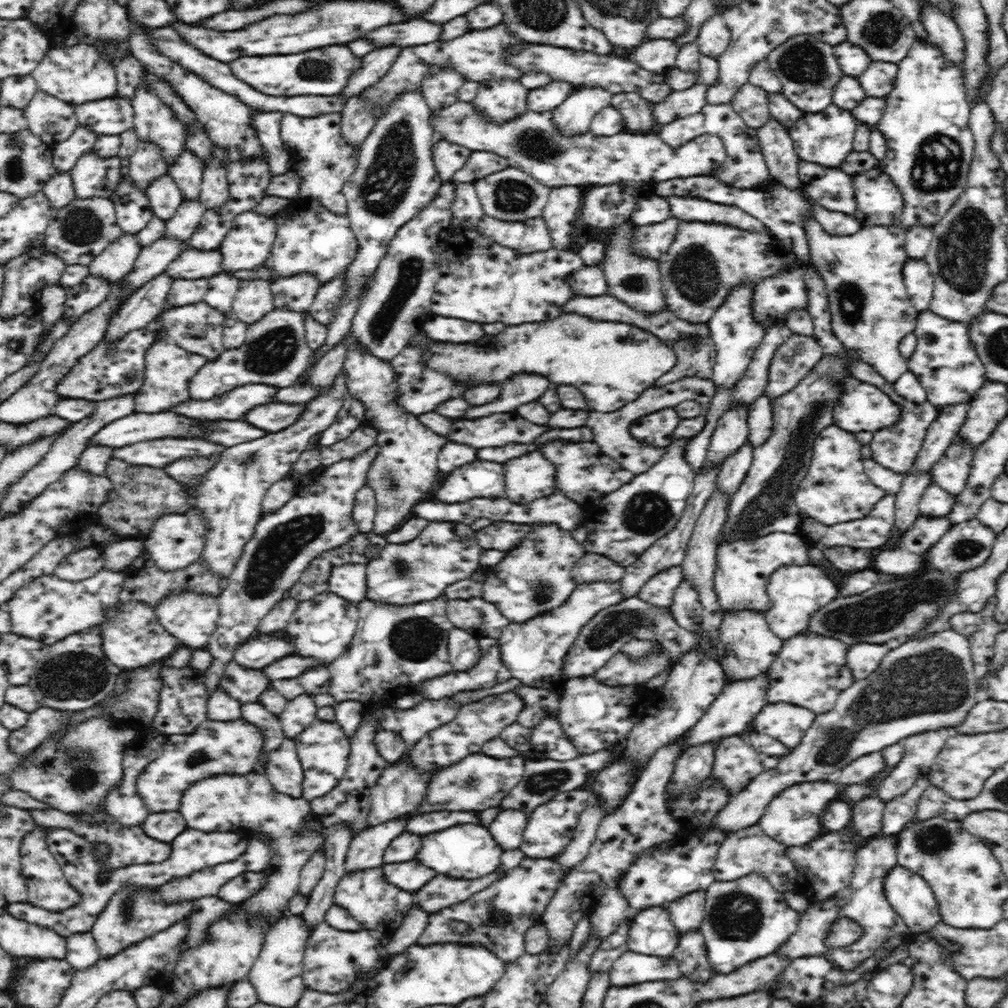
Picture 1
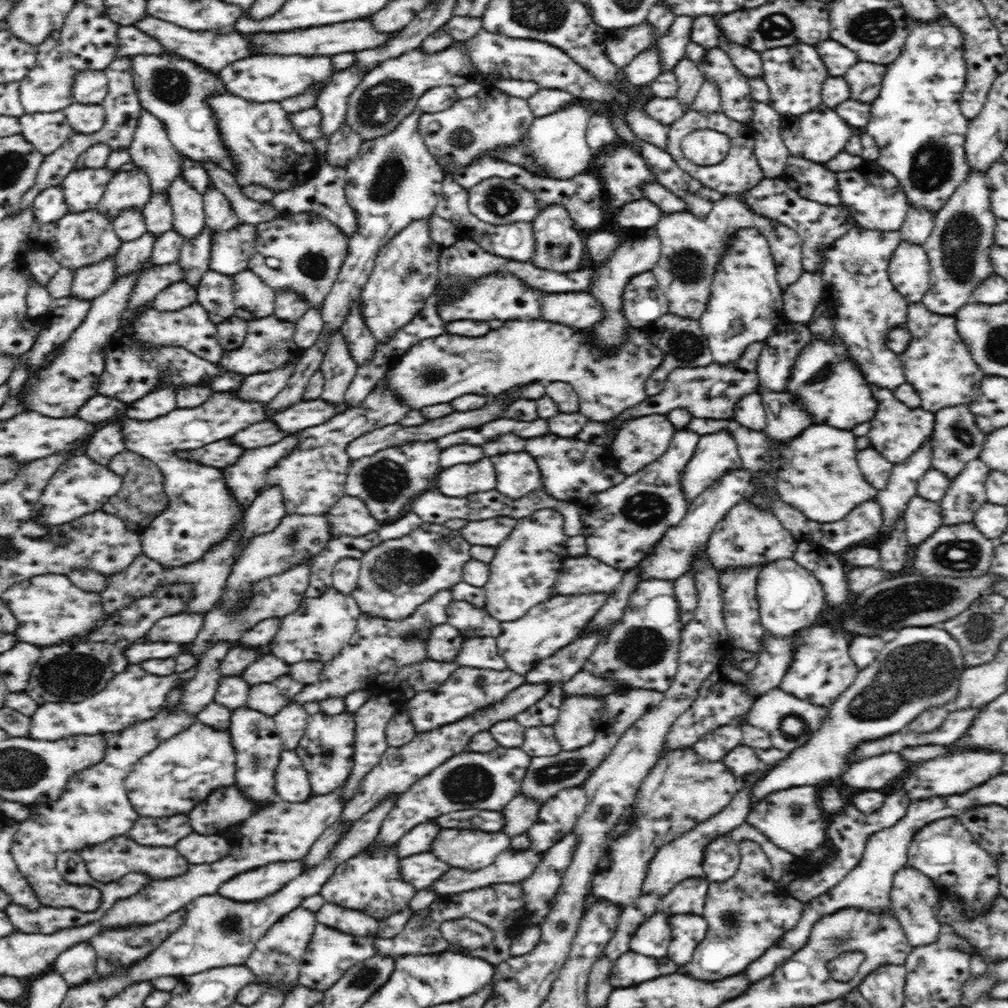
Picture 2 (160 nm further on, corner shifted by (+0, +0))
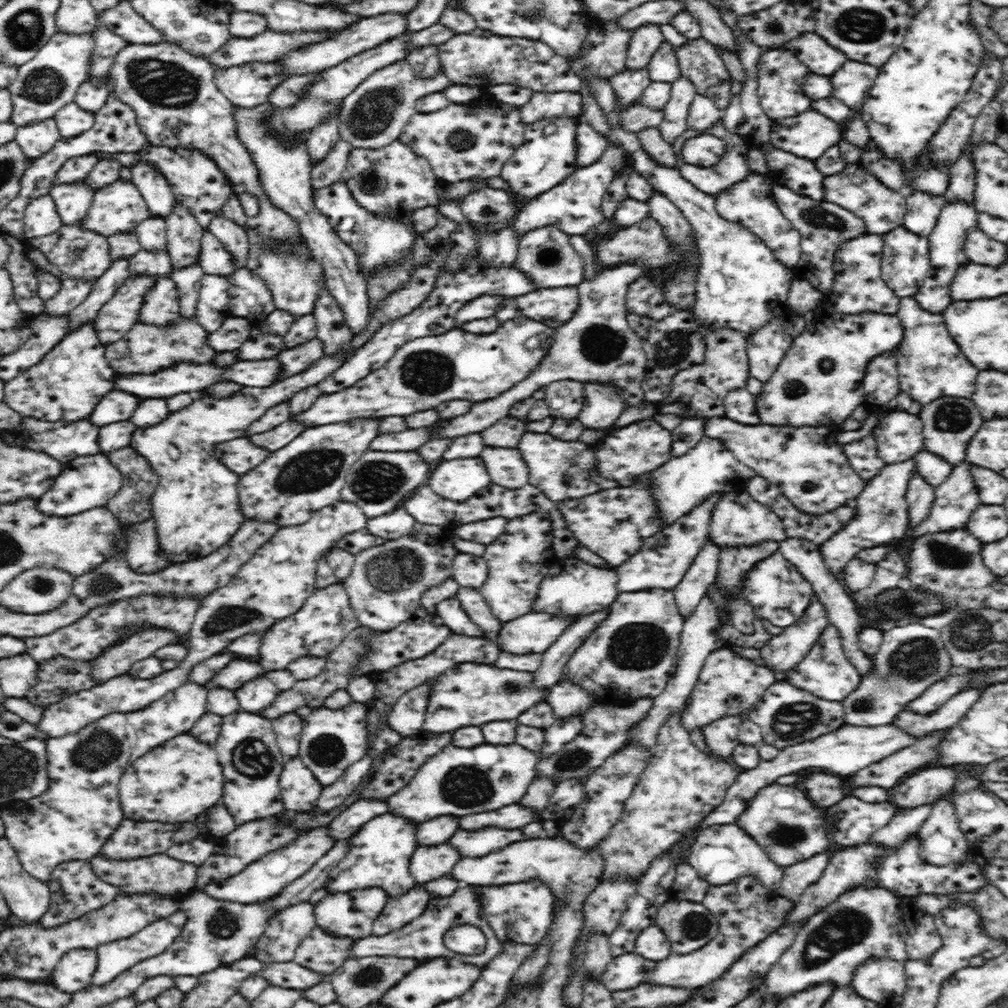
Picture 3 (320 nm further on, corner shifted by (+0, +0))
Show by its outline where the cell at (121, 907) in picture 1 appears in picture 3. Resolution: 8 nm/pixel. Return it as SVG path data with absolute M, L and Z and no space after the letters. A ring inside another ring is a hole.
M178 909L174 914L152 922L146 928L143 928L140 932L136 932L136 934L128 938L122 938L96 946L97 967L92 976L91 985L106 986L106 984L110 984L112 980L115 980L116 977L120 976L128 968L132 968L132 966L138 964L138 962L145 958L152 958L152 956L162 954L176 940L176 937L183 932L187 920L186 913Z

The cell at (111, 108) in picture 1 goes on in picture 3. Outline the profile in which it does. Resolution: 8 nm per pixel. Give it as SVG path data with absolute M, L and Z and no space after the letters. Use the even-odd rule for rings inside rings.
M74 101L63 106L54 116L61 138L78 136L90 130L95 123L95 113L82 110Z

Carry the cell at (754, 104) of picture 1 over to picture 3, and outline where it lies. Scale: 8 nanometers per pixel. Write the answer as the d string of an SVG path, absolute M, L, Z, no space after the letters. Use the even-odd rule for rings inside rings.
M704 38L689 40L675 48L681 74L693 82L697 94L711 98L723 111L730 102L732 76L716 47Z

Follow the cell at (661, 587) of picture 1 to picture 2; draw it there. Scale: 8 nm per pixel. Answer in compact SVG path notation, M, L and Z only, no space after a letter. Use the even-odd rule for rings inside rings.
M674 580L640 581L634 592L629 596L628 606L624 609L621 619L611 626L604 638L596 645L593 653L587 658L584 671L603 676L609 680L615 680L618 684L616 690L627 690L628 687L637 687L644 690L656 690L664 692L668 690L675 679L679 665L679 644L681 633L684 631L680 623L680 609L674 595Z

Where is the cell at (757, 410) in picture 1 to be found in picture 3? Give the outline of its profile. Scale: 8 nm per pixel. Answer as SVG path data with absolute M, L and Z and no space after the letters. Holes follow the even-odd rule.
M746 389L731 390L724 398L725 417L745 425L760 424L756 397Z

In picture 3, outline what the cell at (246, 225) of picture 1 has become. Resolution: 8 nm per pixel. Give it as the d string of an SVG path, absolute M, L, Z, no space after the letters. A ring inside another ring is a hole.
M208 230L203 234L199 262L204 275L228 277L236 272L236 261Z

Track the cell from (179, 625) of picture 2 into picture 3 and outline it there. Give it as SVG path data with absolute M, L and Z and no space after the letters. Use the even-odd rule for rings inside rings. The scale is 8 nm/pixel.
M148 628L135 632L130 638L108 648L94 662L89 674L95 682L106 682L129 672L130 667L140 660L154 656L156 650L172 644L177 634L165 628Z

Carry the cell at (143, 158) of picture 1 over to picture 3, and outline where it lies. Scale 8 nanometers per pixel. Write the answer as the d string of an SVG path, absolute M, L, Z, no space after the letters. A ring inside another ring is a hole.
M119 178L116 182L97 189L93 196L92 204L81 220L80 225L84 230L97 232L108 238L118 232L135 232L138 224L146 218L150 218L149 212L142 193L131 183Z

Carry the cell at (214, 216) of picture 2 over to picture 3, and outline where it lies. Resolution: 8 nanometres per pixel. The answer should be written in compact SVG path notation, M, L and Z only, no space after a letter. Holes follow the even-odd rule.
M218 214L210 220L210 226L206 230L210 231L222 247L232 255L236 261L236 269L247 267L251 247L245 226L240 226L224 215Z

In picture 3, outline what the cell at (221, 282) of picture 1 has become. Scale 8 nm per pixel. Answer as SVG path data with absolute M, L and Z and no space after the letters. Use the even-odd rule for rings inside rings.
M205 275L201 281L197 301L196 321L206 332L218 330L228 318L233 317L229 310L229 303L228 278Z

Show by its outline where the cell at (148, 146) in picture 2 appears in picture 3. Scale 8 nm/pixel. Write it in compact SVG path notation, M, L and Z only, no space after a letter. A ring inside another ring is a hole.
M138 162L131 168L131 183L142 193L152 215L166 218L175 206L174 193L164 175L149 162Z

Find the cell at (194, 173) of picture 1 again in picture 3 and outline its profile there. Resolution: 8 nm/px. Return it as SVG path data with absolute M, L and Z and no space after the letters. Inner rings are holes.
M175 202L172 212L165 218L166 251L170 255L172 271L181 270L199 261L201 242L206 229L202 228L196 217L179 202Z

